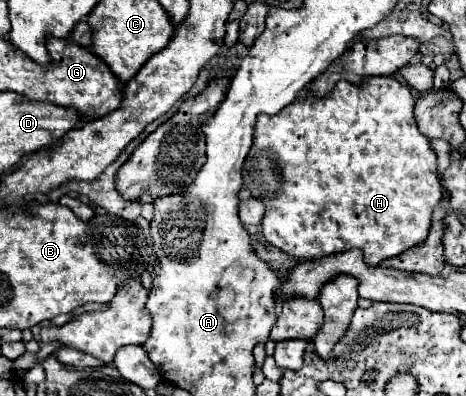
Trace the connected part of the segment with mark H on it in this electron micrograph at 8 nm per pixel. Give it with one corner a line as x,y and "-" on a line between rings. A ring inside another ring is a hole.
372,76
364,80
362,86
354,86
346,80
340,80
340,84
336,84
328,96
308,98
304,102
296,100
276,116
260,114
254,126
254,144
242,168
242,180
244,180
244,186
252,192
252,196
262,198
266,204
266,214
262,218
262,234
268,244
280,248
282,252
288,252
294,258
306,258
306,260
320,260
344,250
360,248
366,256
366,264
378,266
382,260
398,256
400,252
406,252
408,248
422,244
426,240
430,230
430,220
432,220
432,208
440,204
440,200
444,200
444,186
440,182
436,160
438,158
430,144
430,138
424,138
424,134
418,130
416,116
414,116
414,98
410,94
410,88
406,84
400,84
392,76
-
268,176
272,176
274,182
268,184

